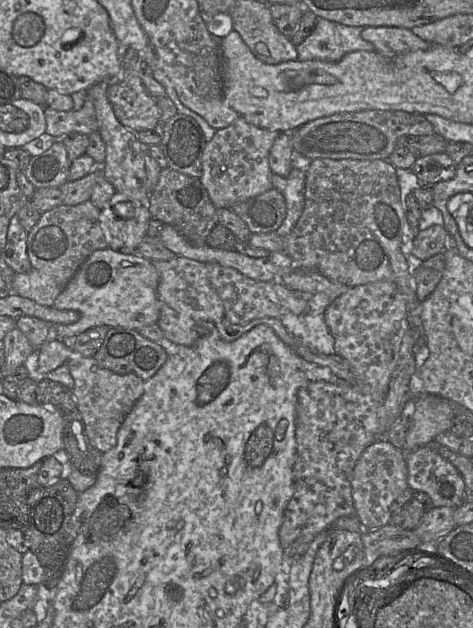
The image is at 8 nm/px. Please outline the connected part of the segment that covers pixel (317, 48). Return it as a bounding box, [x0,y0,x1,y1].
[296,18,375,62]

